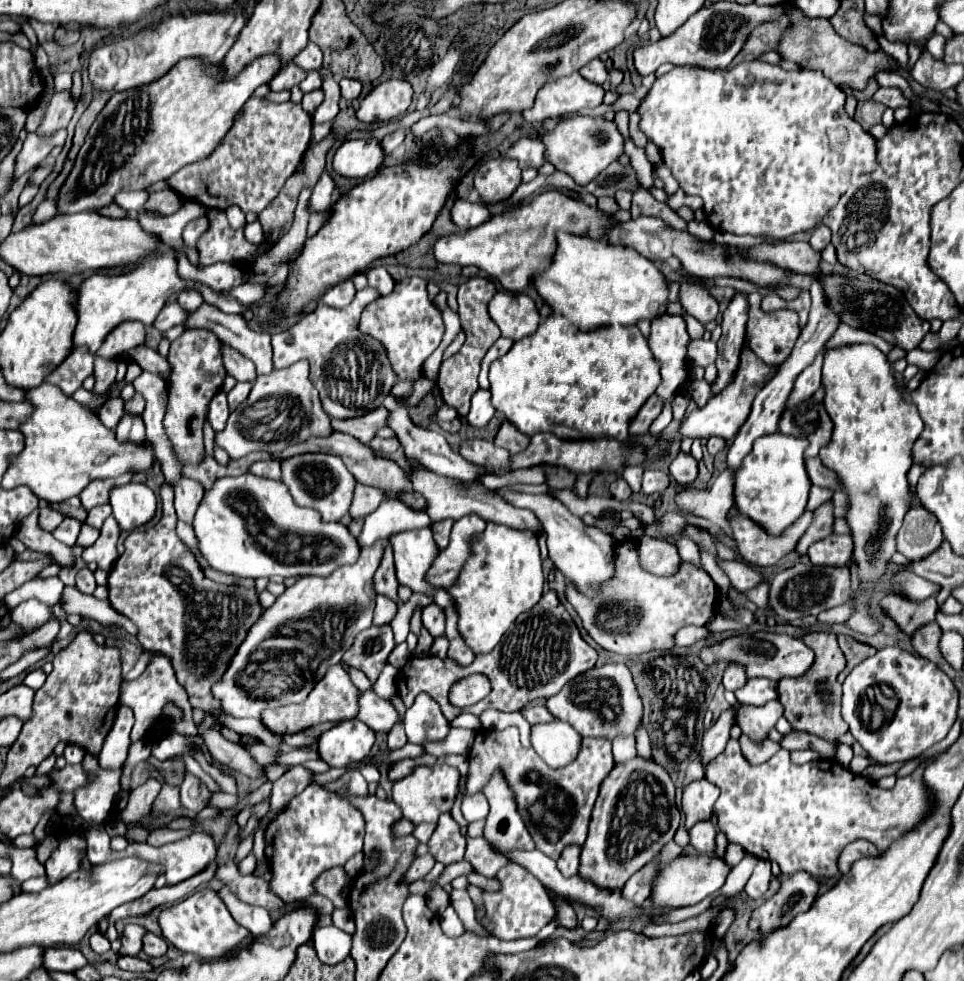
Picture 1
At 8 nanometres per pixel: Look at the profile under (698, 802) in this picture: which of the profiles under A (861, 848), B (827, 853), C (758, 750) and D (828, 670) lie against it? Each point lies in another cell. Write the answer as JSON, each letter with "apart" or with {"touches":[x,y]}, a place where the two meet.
{"A":"apart","B":{"touches":[717,797]},"C":"apart","D":"apart"}

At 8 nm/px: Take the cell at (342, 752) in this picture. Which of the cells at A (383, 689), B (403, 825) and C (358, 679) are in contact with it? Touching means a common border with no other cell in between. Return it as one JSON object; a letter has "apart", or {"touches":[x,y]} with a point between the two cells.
{"A":"apart","B":"apart","C":"apart"}

